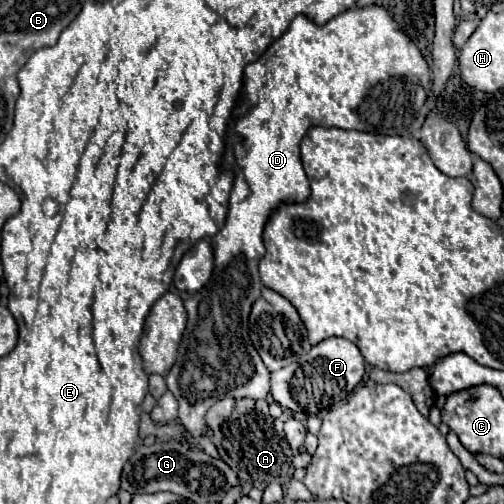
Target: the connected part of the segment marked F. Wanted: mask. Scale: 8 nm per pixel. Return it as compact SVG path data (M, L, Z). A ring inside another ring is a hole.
M327 338L313 346L307 356L301 356L295 364L271 374L271 396L277 404L293 412L305 412L307 416L319 414L319 410L341 402L361 382L363 374L365 360L359 348L345 338Z

